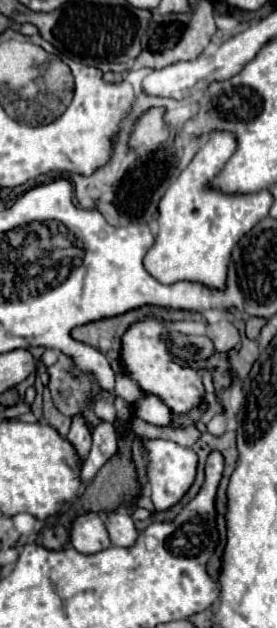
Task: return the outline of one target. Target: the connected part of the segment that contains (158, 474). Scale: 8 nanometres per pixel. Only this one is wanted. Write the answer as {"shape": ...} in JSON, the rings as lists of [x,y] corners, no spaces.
{"shape":[[[147,441],[145,449],[149,451],[149,485],[151,485],[151,501],[155,505],[155,511],[167,511],[169,507],[177,505],[185,493],[191,489],[197,473],[197,455],[193,449],[181,447],[175,441]]]}

